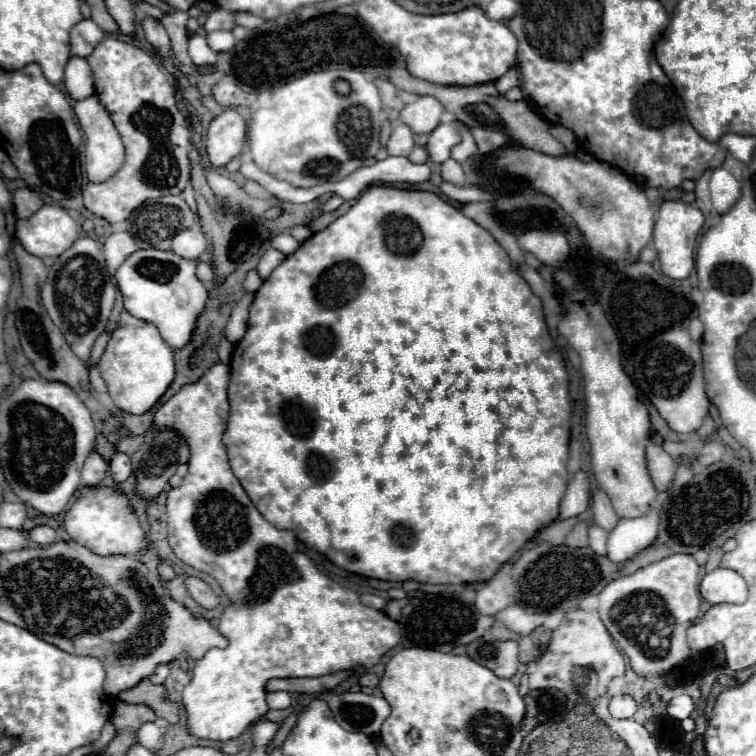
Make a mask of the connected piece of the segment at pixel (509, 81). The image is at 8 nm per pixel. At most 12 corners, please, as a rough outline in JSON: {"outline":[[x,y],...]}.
{"outline":[[516,66],[498,78],[494,86],[500,96],[510,88],[518,86],[518,68]]}

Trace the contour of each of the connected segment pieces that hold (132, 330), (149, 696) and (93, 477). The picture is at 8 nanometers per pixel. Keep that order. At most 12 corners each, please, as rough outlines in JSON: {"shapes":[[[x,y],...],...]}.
{"shapes":[[[124,310],[98,362],[116,406],[144,414],[174,354]],[[148,678],[118,698],[146,704],[170,724],[178,722],[178,706],[166,698],[164,686]],[[92,452],[82,470],[82,486],[102,482],[108,464]]]}

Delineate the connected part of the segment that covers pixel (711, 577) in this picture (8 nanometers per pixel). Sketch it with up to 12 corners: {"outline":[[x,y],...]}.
{"outline":[[734,570],[704,574],[700,594],[708,604],[746,602],[748,588]]}

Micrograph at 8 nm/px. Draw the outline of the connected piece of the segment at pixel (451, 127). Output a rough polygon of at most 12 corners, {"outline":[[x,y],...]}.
{"outline":[[442,122],[428,138],[432,162],[450,158],[460,142],[458,122]]}

